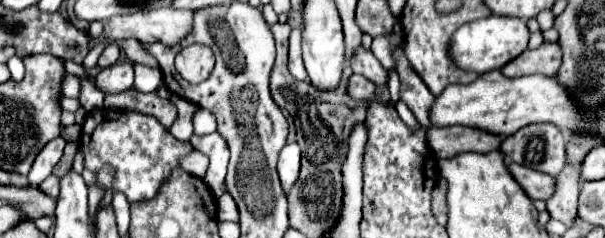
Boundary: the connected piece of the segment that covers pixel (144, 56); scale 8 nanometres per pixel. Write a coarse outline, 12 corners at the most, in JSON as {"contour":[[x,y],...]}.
{"contour":[[137,40],[115,42],[131,62],[157,66]]}

